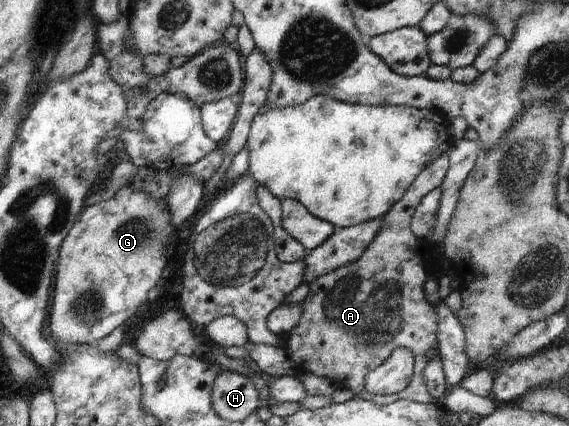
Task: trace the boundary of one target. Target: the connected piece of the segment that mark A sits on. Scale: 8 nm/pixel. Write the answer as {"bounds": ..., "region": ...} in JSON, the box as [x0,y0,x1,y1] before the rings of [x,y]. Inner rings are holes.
{"bounds":[284,151,449,406],"region":[[[446,151],[416,176],[404,196],[385,214],[376,238],[356,262],[315,278],[309,284],[310,294],[301,302],[302,318],[286,335],[284,343],[299,372],[310,371],[316,376],[330,378],[338,389],[350,389],[362,400],[380,406],[402,399],[435,402],[424,383],[424,356],[437,341],[437,326],[443,314],[426,300],[424,282],[433,275],[437,261],[431,257],[434,246],[412,234],[410,221],[422,198],[434,188],[440,188],[449,166]],[[398,348],[406,348],[414,354],[410,384],[395,395],[370,394],[364,388],[366,375]]]}

